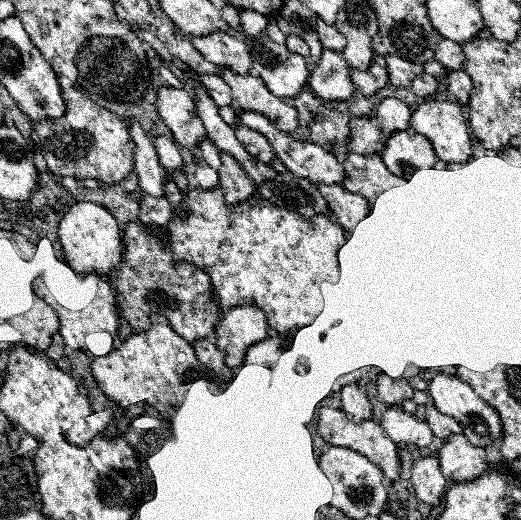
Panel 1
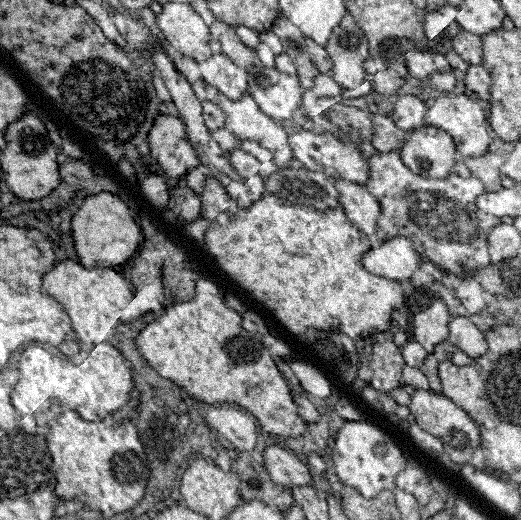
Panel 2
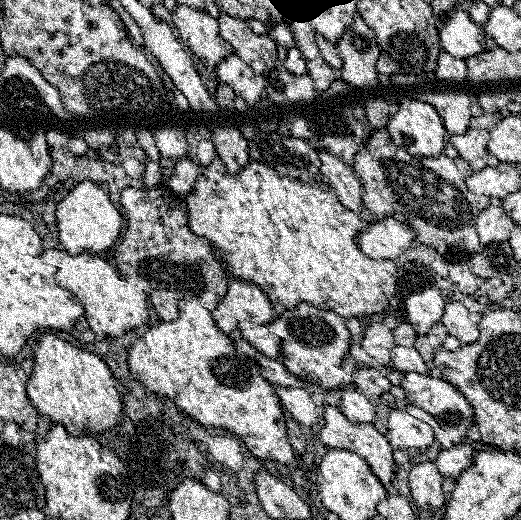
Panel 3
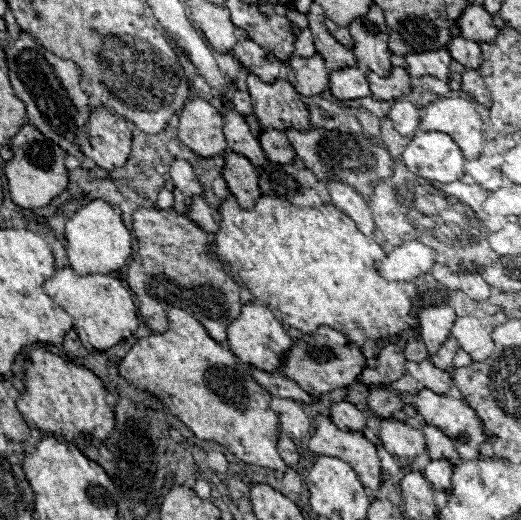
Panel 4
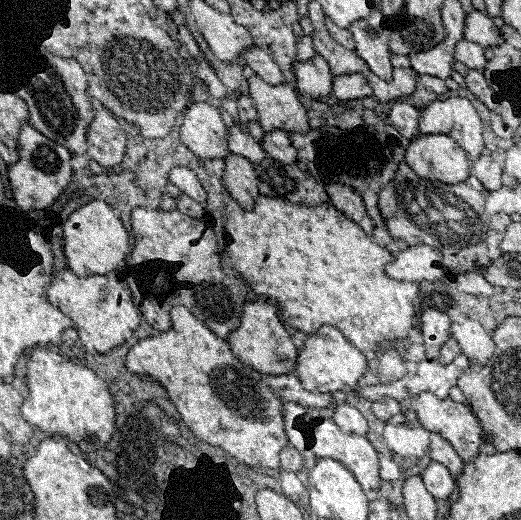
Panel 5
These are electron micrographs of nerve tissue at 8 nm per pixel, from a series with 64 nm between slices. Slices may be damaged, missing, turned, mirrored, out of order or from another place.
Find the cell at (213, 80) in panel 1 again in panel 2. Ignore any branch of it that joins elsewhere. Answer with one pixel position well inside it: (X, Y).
(215, 118)

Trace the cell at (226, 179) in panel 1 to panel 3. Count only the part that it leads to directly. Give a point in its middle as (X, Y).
(231, 146)

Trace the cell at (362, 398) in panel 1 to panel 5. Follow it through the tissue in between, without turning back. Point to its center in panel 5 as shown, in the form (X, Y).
(348, 419)

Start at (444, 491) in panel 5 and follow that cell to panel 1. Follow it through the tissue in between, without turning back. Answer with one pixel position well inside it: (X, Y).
(461, 462)

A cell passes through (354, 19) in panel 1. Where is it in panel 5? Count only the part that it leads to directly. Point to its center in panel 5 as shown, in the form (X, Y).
(371, 35)

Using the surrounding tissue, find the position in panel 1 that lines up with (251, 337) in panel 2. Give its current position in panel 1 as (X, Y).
(210, 369)

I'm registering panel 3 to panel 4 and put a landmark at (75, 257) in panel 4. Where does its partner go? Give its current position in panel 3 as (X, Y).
(63, 241)

